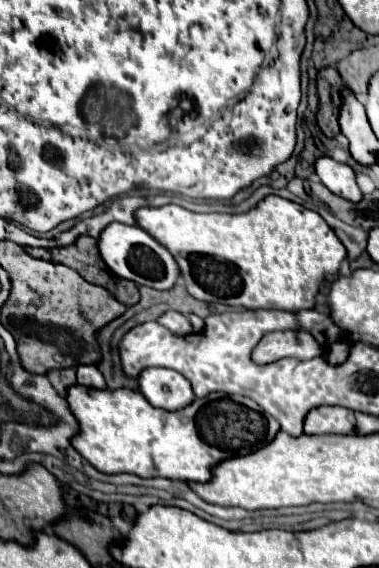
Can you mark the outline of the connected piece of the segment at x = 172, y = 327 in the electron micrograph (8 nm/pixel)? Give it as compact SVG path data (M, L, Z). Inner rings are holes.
M167 311L167 313L163 313L157 321L159 321L163 327L167 327L171 333L175 333L175 335L187 335L187 333L191 333L191 323L189 323L189 319L183 317L181 313Z

